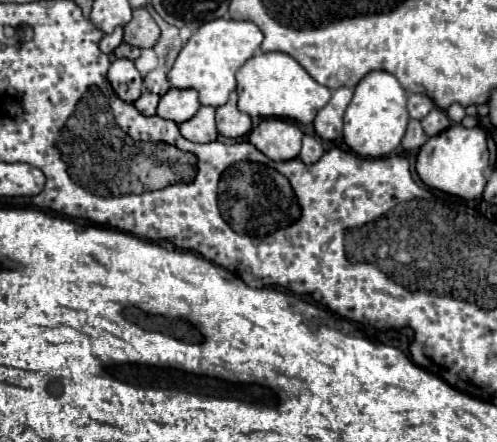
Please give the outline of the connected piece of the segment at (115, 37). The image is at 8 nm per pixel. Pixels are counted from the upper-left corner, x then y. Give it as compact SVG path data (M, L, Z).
M115 28L111 34L107 34L107 36L103 36L103 40L101 40L101 50L105 52L105 54L111 54L119 44L123 42L123 28Z

